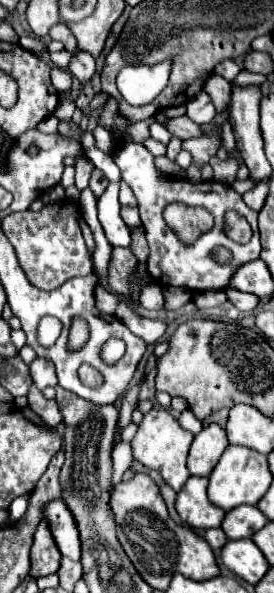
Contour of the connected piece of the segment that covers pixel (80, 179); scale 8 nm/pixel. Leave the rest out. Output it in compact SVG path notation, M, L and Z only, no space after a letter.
M81 155L76 159L75 165L75 186L79 191L88 187L91 173L95 168L93 162L85 155Z

